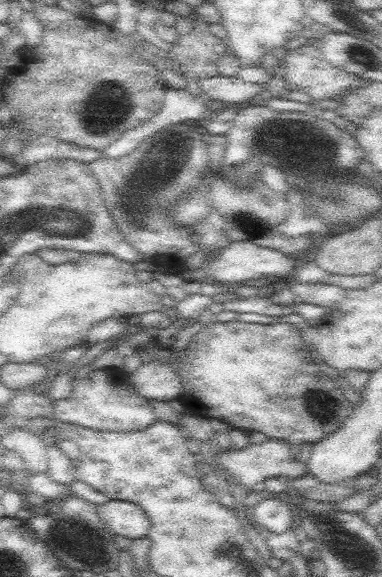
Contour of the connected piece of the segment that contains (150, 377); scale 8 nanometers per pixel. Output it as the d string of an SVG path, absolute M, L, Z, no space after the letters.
M163 362L141 364L137 371L130 375L132 386L143 395L143 398L154 402L171 402L184 393L182 377L178 371Z

